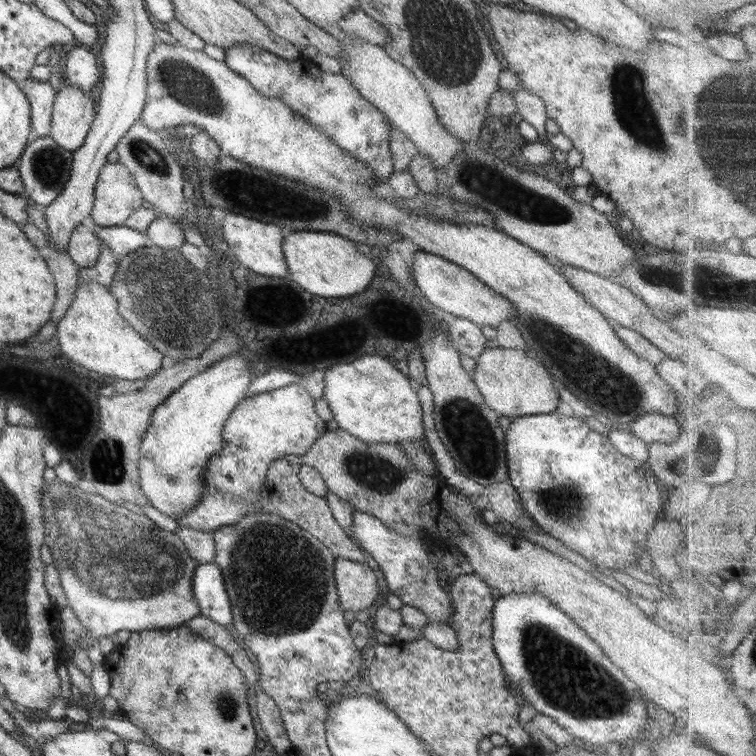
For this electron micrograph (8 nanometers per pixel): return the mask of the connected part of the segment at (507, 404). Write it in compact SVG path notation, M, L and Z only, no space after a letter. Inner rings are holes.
M486 348L477 359L472 379L486 405L500 416L532 416L558 410L560 394L554 386L554 378L528 350Z

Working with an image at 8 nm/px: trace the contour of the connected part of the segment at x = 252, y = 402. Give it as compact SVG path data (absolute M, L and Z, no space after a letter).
M302 383L290 384L272 392L260 392L250 398L244 397L237 403L236 408L232 410L232 414L224 423L223 448L220 449L220 452L212 454L208 468L204 472L204 494L214 495L222 491L222 493L232 495L234 499L244 499L252 503L252 506L260 502L260 488L265 482L271 462L284 458L286 454L304 456L316 443L316 440L327 432L326 422L318 416L314 404L314 398L310 396Z

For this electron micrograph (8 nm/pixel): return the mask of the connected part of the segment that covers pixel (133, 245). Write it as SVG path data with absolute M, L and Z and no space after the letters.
M96 225L94 233L100 238L102 246L108 245L112 252L120 254L120 258L149 244L146 234L143 235L126 225L110 228Z

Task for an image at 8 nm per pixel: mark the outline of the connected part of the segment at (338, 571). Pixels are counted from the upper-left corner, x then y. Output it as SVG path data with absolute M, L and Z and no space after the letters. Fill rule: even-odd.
M335 558L334 571L338 601L343 611L358 612L372 606L380 592L375 569L366 563Z

